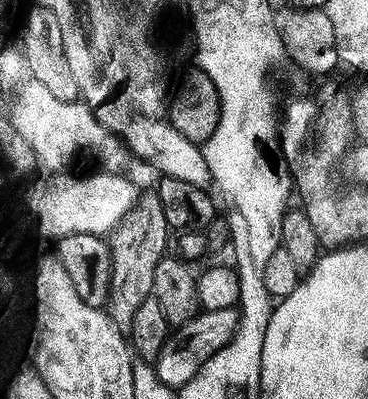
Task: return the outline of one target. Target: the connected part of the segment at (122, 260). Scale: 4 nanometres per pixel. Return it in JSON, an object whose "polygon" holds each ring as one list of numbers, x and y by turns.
{"polygon":[[155,192,142,193,132,211,107,235,107,262,109,258,109,306,107,313,110,321,118,330,128,331,133,323,133,314,143,304,143,300,150,297,153,289,153,273,162,258,166,257,165,241,171,238,171,231,167,220,163,216,163,208,159,204,159,196]]}

